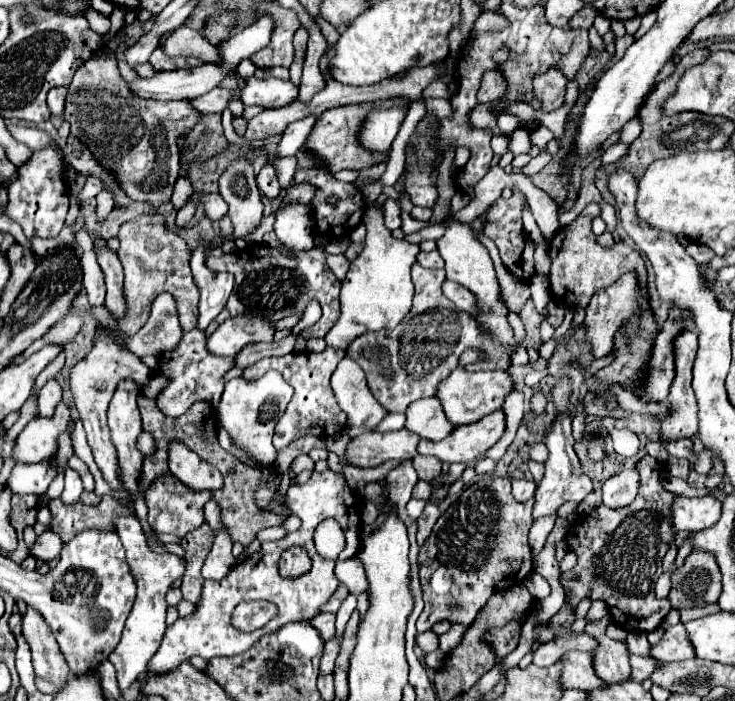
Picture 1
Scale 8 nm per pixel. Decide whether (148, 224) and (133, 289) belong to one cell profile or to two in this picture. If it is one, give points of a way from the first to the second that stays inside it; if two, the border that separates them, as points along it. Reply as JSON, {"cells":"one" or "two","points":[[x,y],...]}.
{"cells":"one","points":[[144,255]]}

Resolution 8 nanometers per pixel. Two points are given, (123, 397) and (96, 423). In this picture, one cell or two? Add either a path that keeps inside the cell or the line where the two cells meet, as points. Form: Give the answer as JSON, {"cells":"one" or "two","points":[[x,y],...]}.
{"cells":"two","points":[[123,488],[117,450],[110,440],[107,411],[114,392],[121,381],[134,381],[141,389]]}

